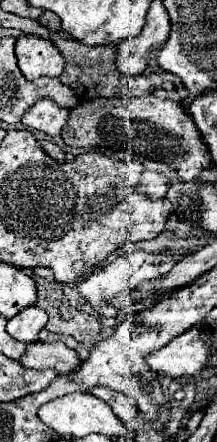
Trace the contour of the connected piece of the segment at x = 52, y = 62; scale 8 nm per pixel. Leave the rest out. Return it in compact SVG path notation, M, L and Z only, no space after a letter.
M32 35L18 37L16 57L20 71L28 81L34 81L42 75L60 77L64 71L64 59L48 39L40 39Z

